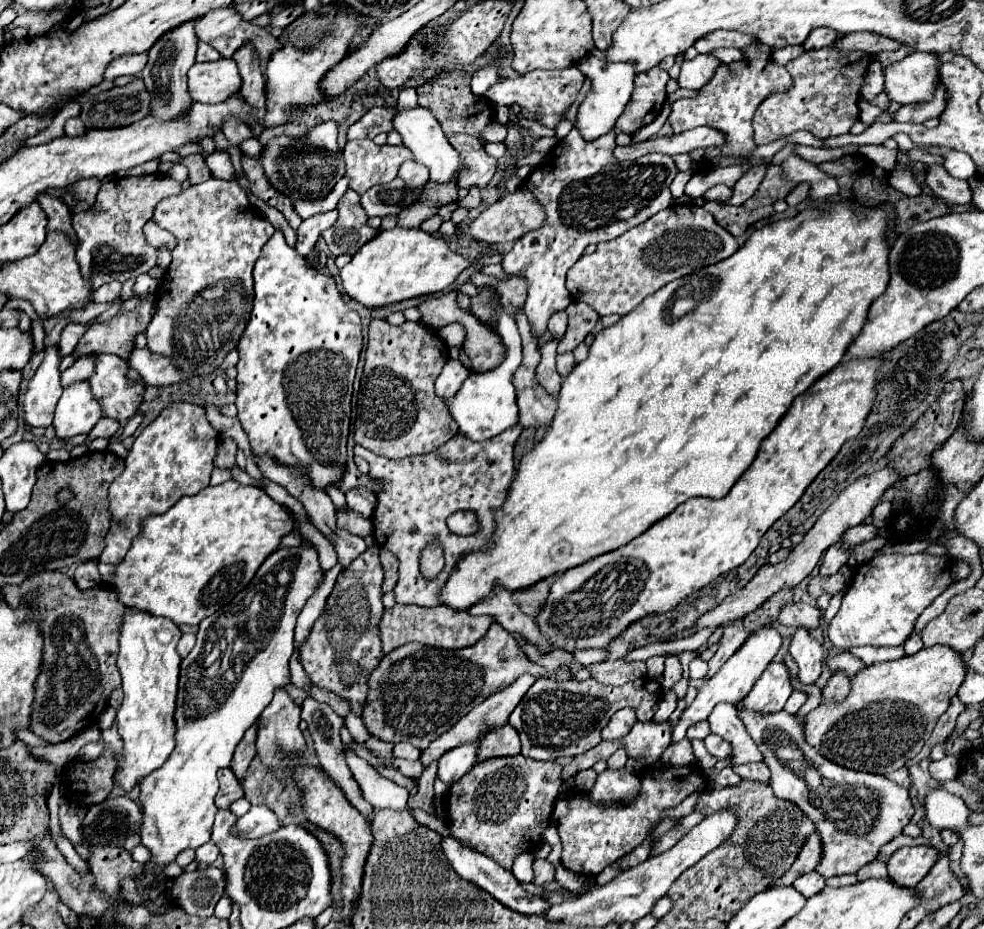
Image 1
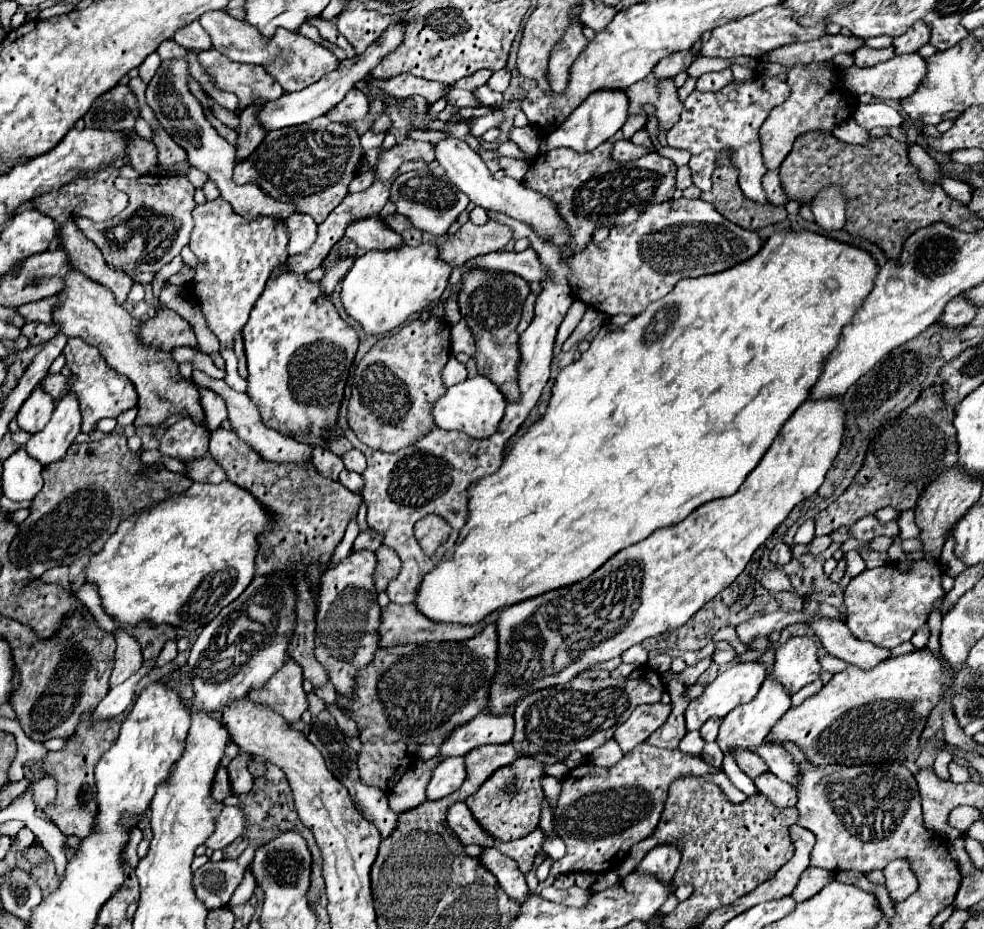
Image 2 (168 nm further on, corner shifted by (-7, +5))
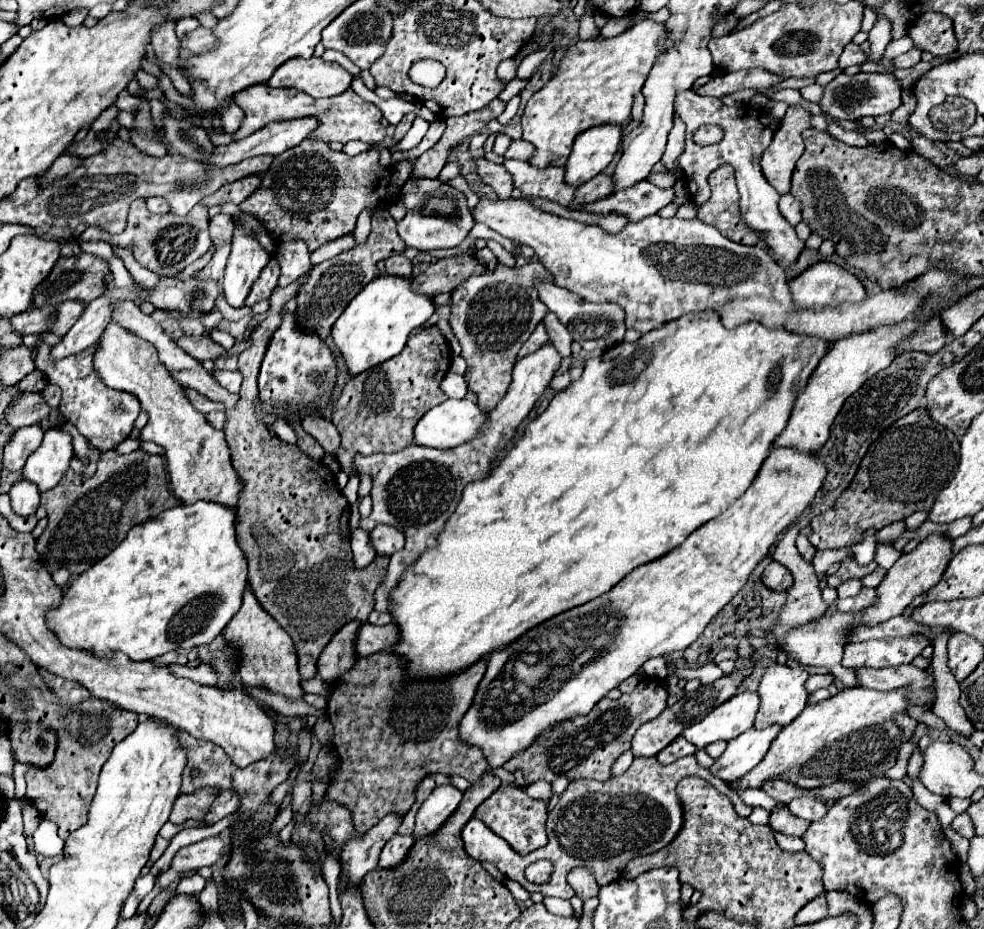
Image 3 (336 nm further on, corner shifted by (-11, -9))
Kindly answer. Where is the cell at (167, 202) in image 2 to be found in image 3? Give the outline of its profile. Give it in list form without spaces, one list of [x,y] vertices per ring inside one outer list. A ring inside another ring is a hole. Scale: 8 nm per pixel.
[[[134,200],[128,212],[128,224],[122,234],[108,234],[100,226],[88,228],[80,238],[82,240],[104,240],[108,244],[118,244],[124,248],[130,248],[134,252],[134,258],[148,270],[156,272],[158,276],[172,276],[182,272],[188,264],[198,260],[208,248],[210,248],[210,232],[208,232],[210,216],[208,206],[196,204],[186,216],[176,214],[152,214],[146,208],[144,200]]]

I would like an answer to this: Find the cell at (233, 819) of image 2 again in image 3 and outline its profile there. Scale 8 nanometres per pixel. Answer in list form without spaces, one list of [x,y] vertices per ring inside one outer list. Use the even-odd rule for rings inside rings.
[[[218,836],[190,844],[186,848],[180,848],[174,854],[170,868],[178,870],[178,872],[188,872],[190,868],[198,870],[202,866],[212,866],[222,856],[222,848],[224,848],[224,842]]]

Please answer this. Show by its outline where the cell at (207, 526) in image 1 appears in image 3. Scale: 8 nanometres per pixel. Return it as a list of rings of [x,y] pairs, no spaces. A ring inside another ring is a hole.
[[[196,502],[192,506],[176,506],[170,510],[164,510],[160,516],[156,516],[156,520],[146,520],[144,524],[138,524],[136,528],[132,528],[132,532],[128,532],[128,536],[108,554],[104,556],[104,560],[96,562],[92,568],[88,568],[86,572],[82,572],[78,578],[74,578],[68,586],[66,592],[62,594],[62,600],[56,608],[50,608],[46,612],[46,624],[48,628],[60,638],[60,642],[68,648],[74,650],[86,650],[92,652],[94,656],[102,658],[102,656],[112,656],[114,652],[122,652],[126,654],[130,660],[140,662],[140,660],[152,660],[158,658],[170,650],[190,650],[202,644],[210,644],[222,630],[224,624],[228,624],[228,620],[232,618],[232,612],[236,612],[236,608],[240,608],[240,596],[246,584],[246,574],[248,574],[248,562],[244,552],[238,546],[236,540],[236,530],[234,530],[234,512],[216,504],[216,502]]]

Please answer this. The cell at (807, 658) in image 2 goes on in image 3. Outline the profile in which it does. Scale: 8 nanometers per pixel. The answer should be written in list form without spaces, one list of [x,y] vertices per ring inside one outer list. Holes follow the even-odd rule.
[[[772,664],[766,668],[760,686],[758,686],[758,696],[760,696],[760,710],[754,720],[754,728],[768,728],[772,724],[786,726],[790,724],[806,706],[808,702],[808,692],[804,690],[804,682],[808,678],[808,672],[802,666],[780,666]]]

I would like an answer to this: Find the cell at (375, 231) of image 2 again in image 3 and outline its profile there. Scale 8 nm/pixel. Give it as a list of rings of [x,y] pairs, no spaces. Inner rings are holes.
[[[388,258],[386,260],[388,276],[412,276],[412,262],[408,258]]]

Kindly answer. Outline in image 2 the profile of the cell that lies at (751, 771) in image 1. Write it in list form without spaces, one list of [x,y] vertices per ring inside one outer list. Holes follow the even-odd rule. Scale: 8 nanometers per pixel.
[[[766,772],[754,778],[754,784],[760,794],[766,794],[776,806],[794,806],[796,804],[796,792],[792,786],[784,780],[780,780],[776,774]]]

